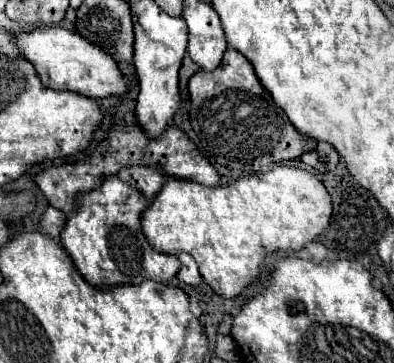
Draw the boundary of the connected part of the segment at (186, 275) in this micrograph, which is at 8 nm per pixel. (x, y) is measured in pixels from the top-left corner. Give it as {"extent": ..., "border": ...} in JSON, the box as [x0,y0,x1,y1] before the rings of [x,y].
{"extent":[176,253,202,287],"border":[[[176,253],[178,255],[178,259],[180,259],[180,263],[182,263],[182,267],[180,267],[180,271],[178,271],[178,279],[182,281],[182,283],[186,283],[186,285],[192,285],[192,287],[198,287],[198,285],[202,285],[202,275],[200,275],[200,271],[198,271],[198,265],[196,265],[196,261],[188,255],[188,253]]]}

